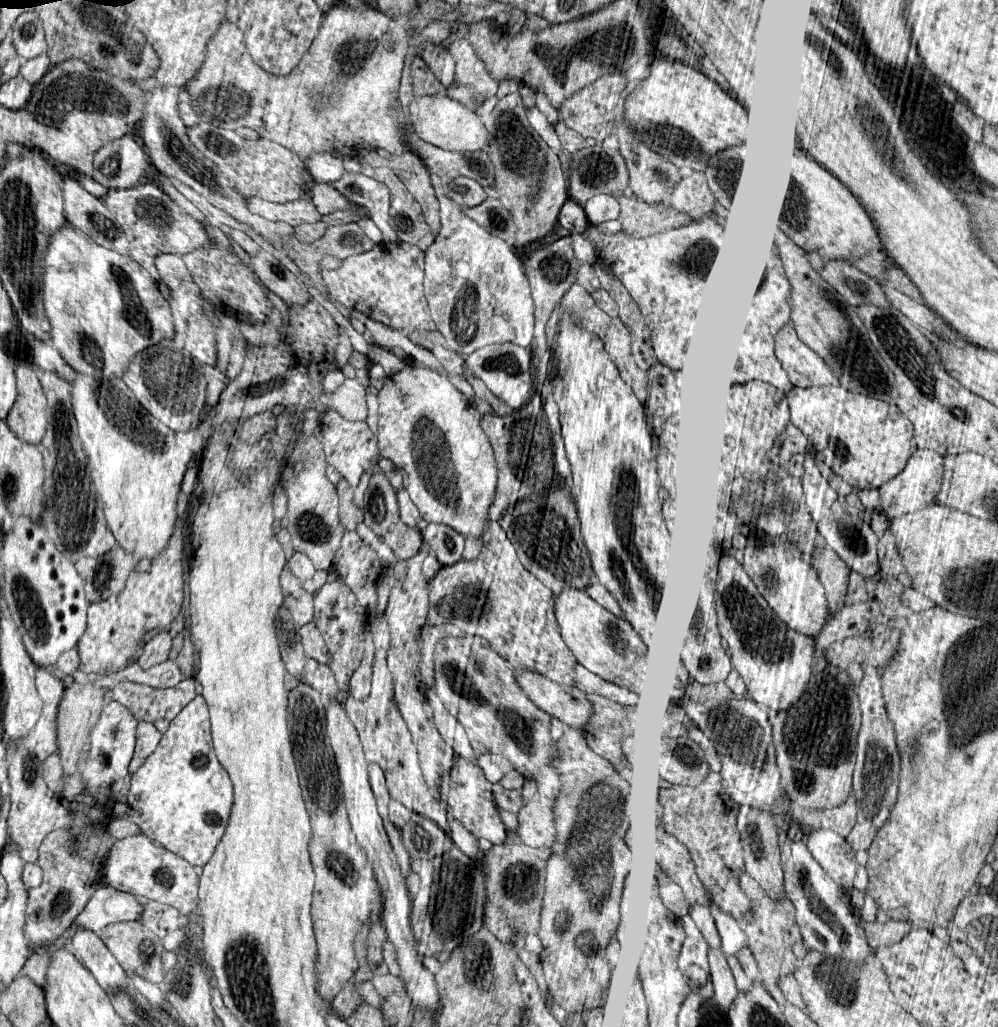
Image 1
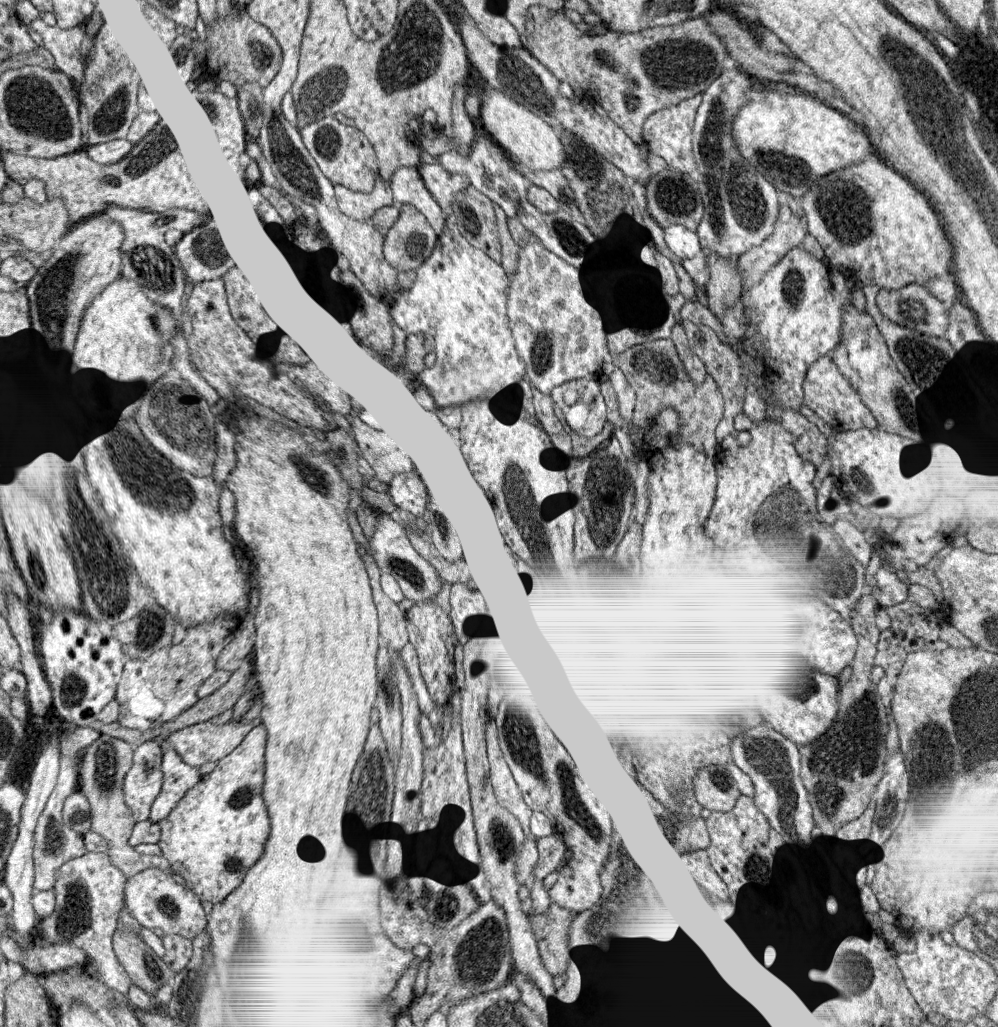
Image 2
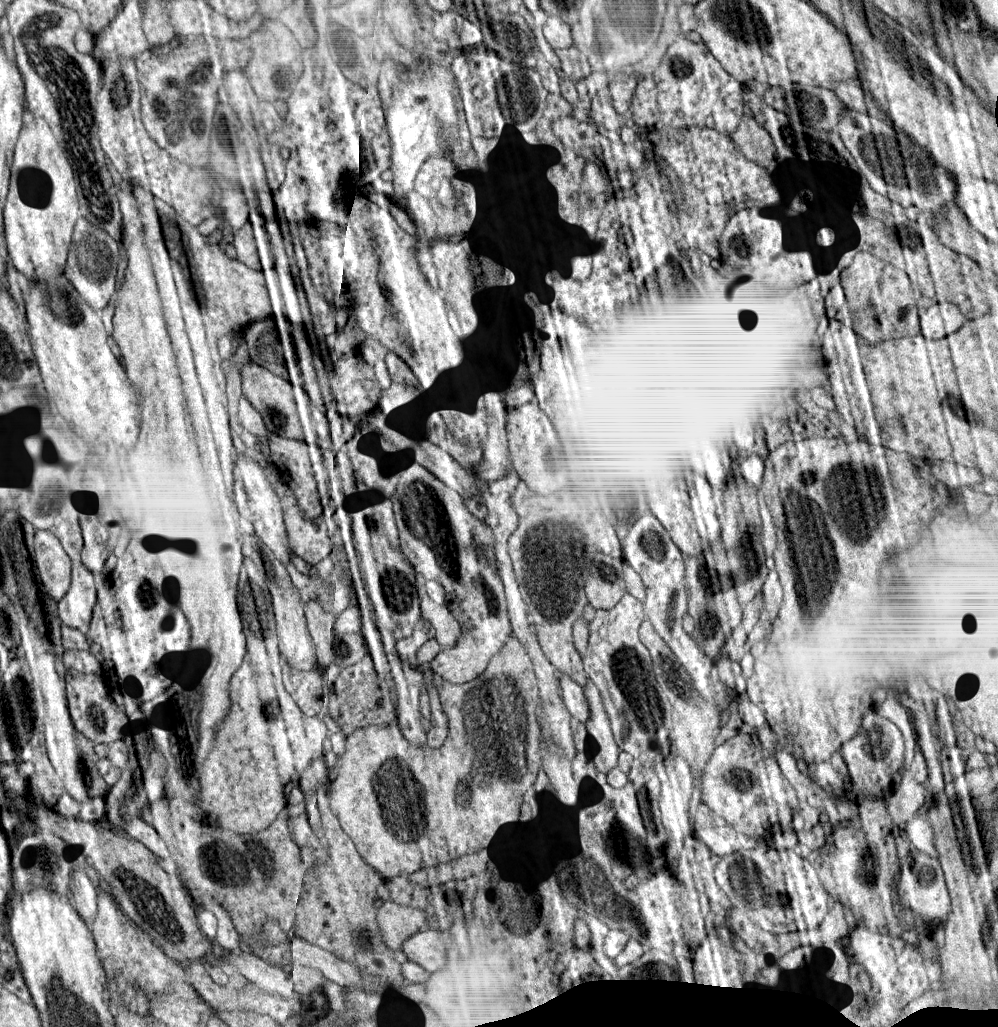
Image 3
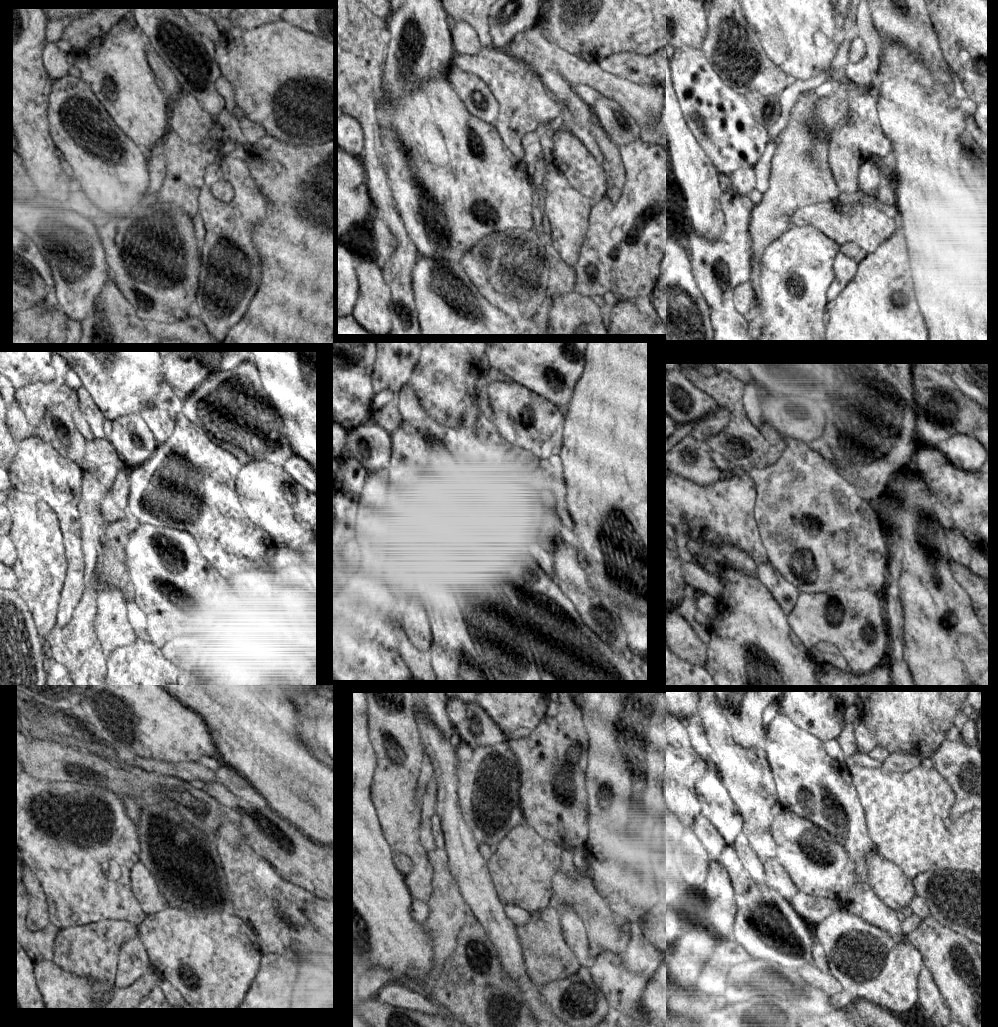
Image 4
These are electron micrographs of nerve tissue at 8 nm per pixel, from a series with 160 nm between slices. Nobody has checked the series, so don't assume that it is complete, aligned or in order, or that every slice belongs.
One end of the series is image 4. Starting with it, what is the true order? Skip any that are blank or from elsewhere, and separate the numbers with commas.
4, 1, 2, 3

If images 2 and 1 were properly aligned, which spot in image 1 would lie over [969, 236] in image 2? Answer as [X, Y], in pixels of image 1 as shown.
[921, 233]

